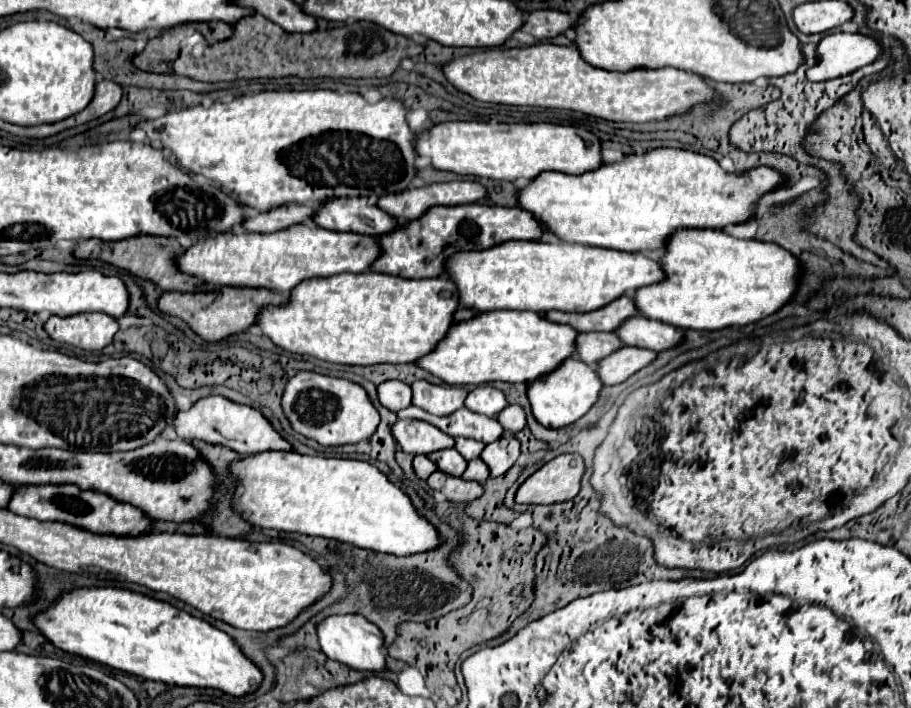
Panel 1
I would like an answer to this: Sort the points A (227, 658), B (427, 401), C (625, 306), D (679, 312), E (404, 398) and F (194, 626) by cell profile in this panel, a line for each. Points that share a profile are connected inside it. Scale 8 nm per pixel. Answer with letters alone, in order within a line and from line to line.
A F
B
C
D
E

